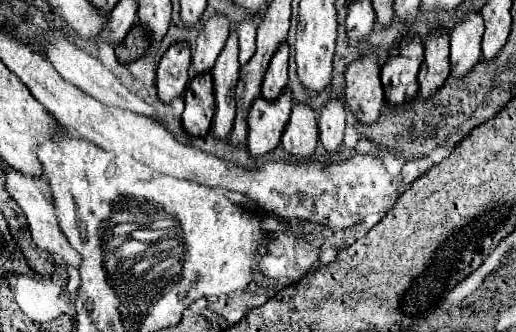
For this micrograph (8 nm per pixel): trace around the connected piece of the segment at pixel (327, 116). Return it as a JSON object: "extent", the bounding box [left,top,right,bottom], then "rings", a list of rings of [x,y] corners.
{"extent":[319,96,345,154],"rings":[[[339,96],[339,100],[335,98],[327,100],[319,116],[319,142],[325,146],[329,154],[339,152],[339,146],[343,144],[343,130],[345,130],[345,102]]]}

